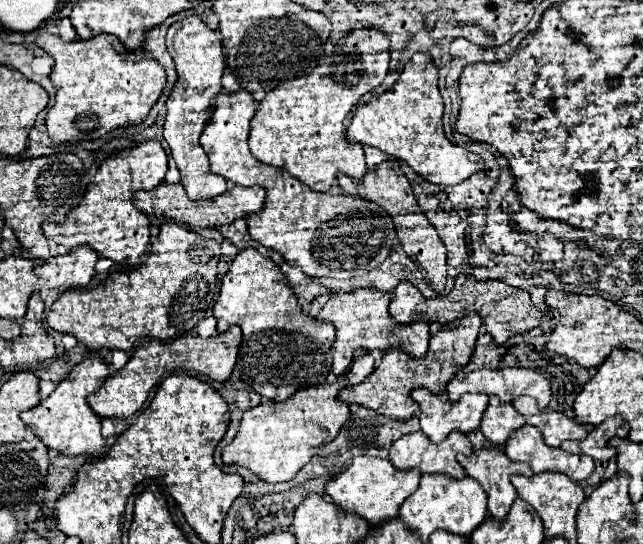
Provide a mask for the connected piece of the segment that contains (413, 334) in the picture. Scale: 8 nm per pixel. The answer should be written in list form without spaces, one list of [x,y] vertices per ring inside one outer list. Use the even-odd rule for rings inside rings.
[[[357,288],[345,294],[331,294],[329,298],[315,298],[311,306],[311,316],[319,320],[333,322],[337,328],[337,338],[333,342],[333,374],[341,376],[347,366],[351,364],[355,348],[365,350],[389,350],[399,348],[415,358],[423,358],[429,346],[429,324],[425,322],[411,322],[399,324],[387,312],[389,294],[377,288]]]

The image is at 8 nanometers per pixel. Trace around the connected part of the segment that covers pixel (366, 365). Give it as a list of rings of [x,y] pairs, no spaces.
[[[371,354],[359,356],[353,360],[351,368],[345,372],[345,382],[347,384],[359,384],[363,378],[367,378],[375,370],[375,360]]]

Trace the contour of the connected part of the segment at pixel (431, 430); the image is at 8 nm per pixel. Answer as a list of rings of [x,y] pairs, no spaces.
[[[417,388],[411,392],[411,396],[421,408],[421,430],[433,442],[445,440],[445,436],[453,430],[465,434],[477,430],[489,400],[489,396],[485,394],[465,394],[465,398],[451,402],[441,400],[427,388]]]

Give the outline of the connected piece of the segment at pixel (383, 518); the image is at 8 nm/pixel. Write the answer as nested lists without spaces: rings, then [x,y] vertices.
[[[357,456],[351,460],[347,470],[337,474],[325,484],[329,498],[343,510],[361,514],[371,528],[397,518],[399,506],[417,490],[421,472],[417,470],[397,470],[387,458],[369,458]]]

